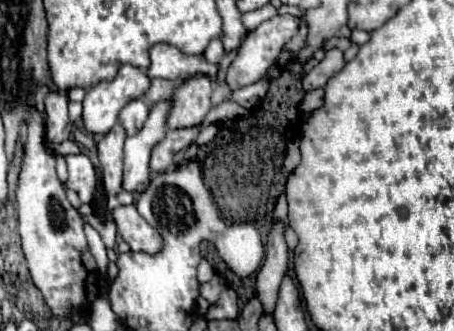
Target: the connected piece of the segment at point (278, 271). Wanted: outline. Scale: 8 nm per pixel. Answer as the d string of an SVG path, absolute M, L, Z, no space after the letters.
M279 221L271 227L265 263L257 275L257 297L261 299L263 309L269 313L275 309L277 291L279 291L281 279L289 265L289 249L285 243L285 229L287 229L285 221Z

